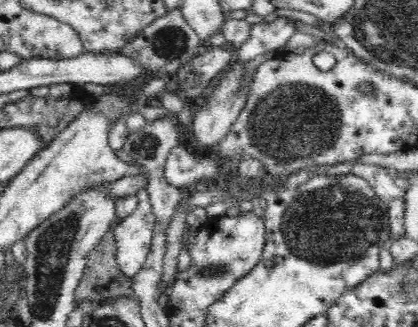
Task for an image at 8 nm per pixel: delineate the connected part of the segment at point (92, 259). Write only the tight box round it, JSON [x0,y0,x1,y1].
[74,228,134,307]

